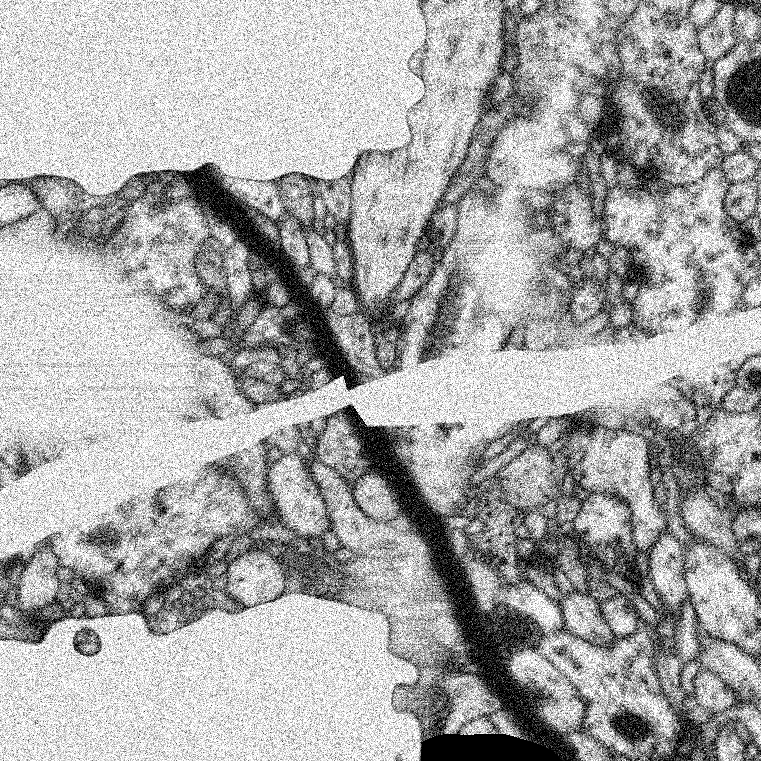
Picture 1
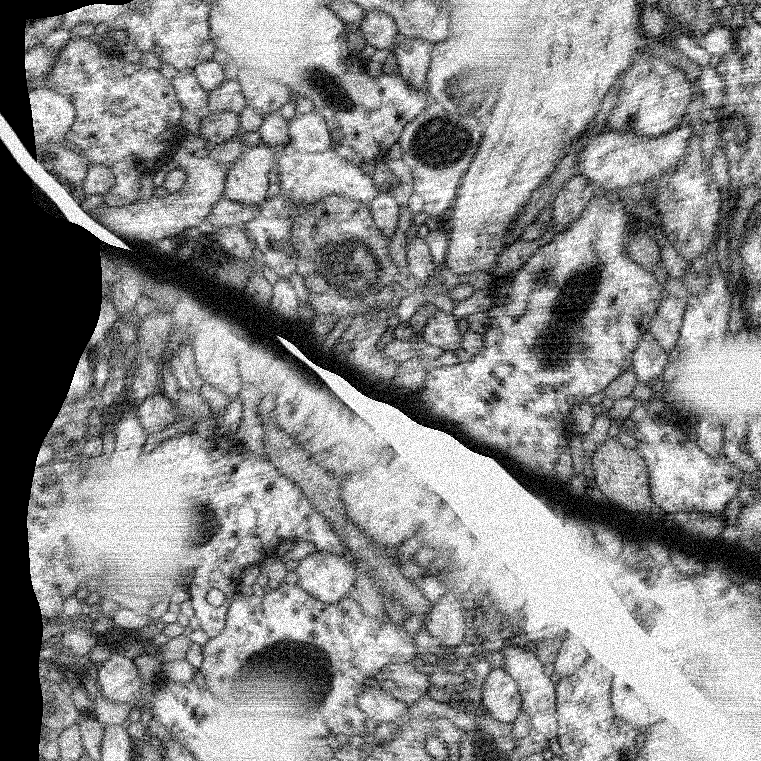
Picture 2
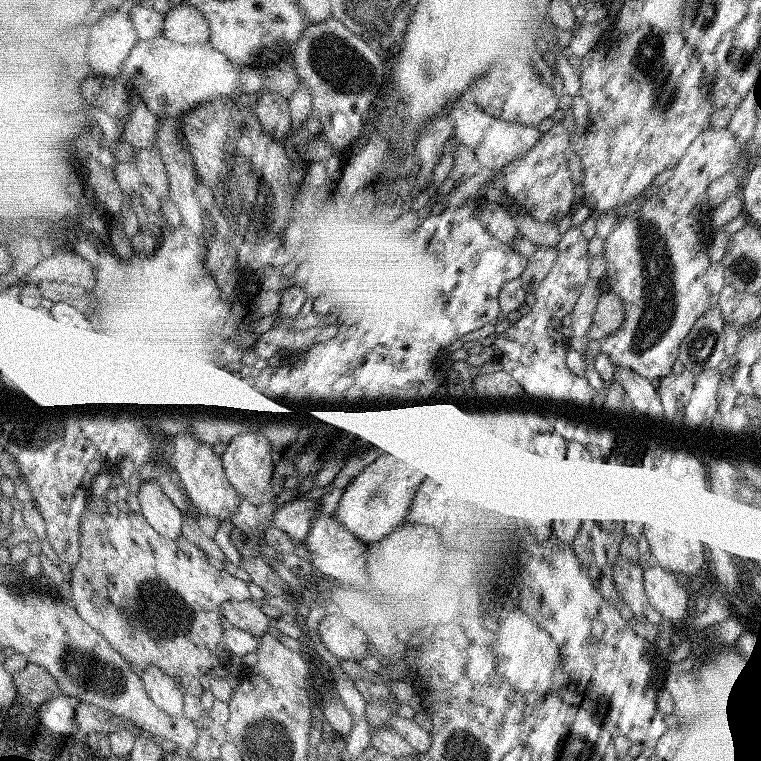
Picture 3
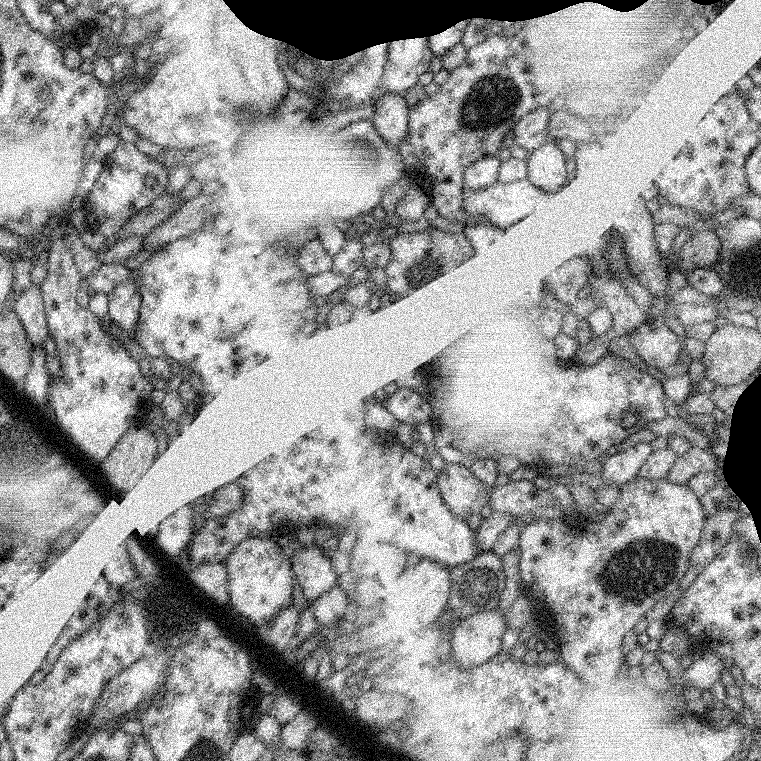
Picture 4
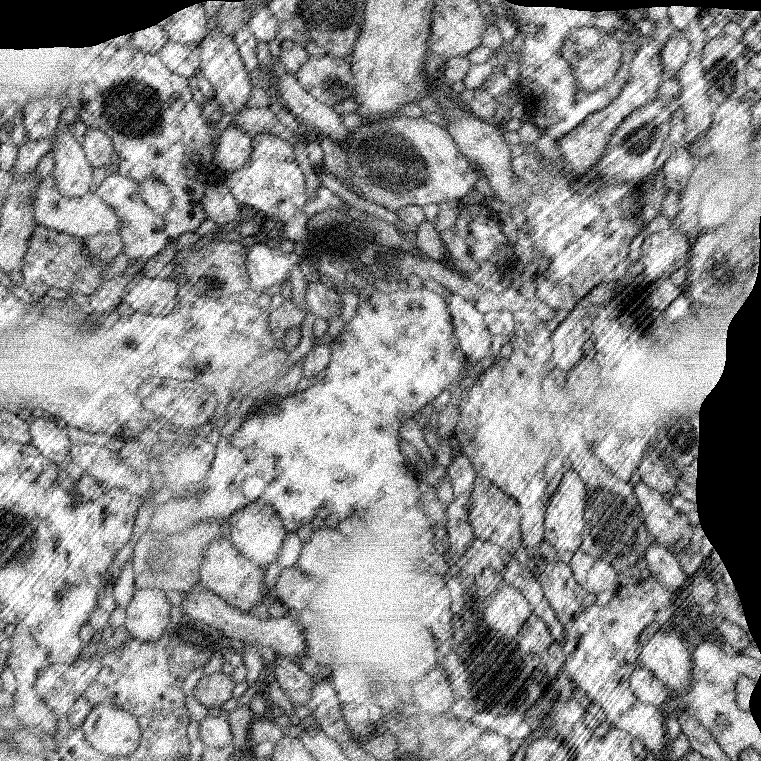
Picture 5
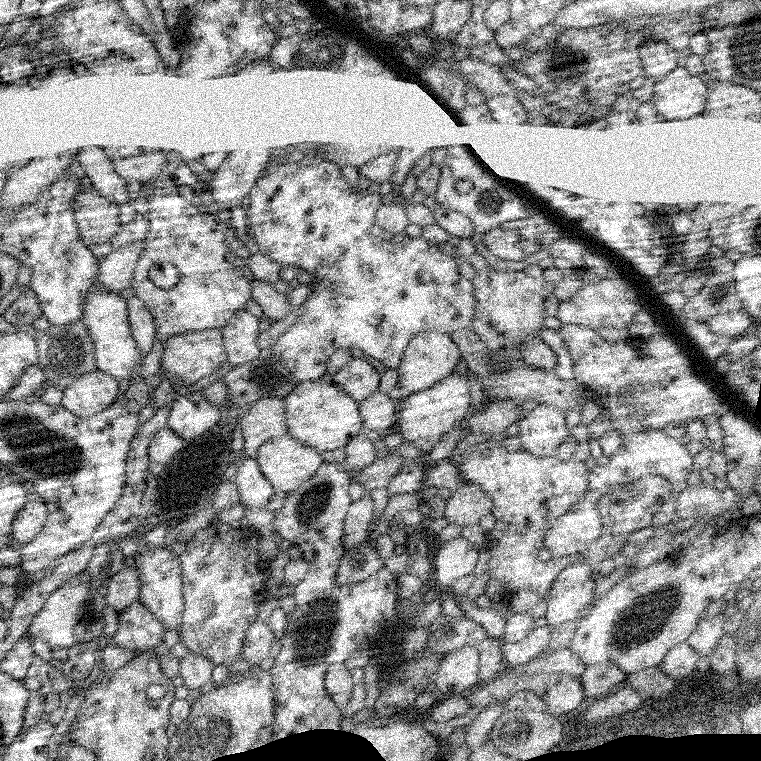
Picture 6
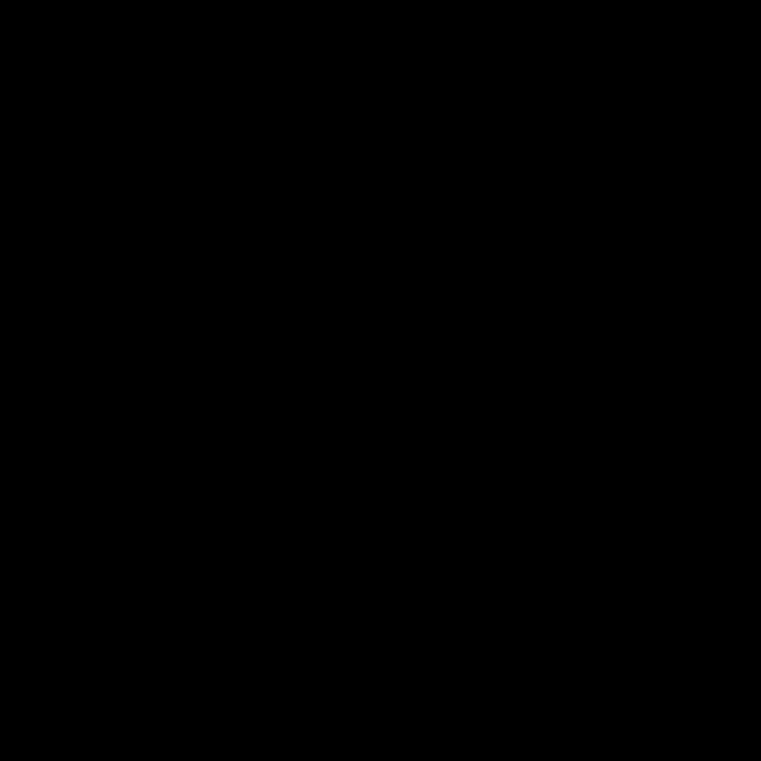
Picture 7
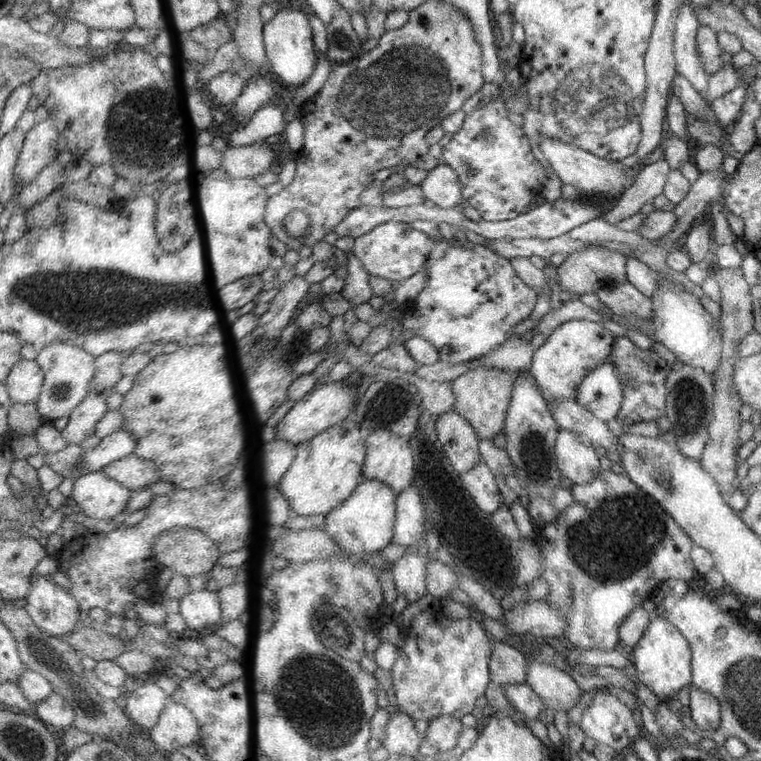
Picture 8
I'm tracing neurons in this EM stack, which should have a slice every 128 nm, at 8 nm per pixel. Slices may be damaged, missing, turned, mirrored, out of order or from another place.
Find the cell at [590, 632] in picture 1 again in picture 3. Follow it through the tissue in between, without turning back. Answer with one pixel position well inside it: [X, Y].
[552, 449]

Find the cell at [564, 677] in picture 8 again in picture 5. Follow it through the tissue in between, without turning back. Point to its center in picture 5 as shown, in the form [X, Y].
[547, 757]

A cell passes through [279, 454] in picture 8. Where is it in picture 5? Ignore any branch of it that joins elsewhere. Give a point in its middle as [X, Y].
[296, 589]

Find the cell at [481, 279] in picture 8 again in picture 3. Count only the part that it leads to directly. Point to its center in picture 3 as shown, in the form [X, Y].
[534, 358]

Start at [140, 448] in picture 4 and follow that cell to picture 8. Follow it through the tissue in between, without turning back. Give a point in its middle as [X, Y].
[483, 393]

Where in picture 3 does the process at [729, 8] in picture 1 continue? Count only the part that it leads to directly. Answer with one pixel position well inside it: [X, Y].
[711, 13]

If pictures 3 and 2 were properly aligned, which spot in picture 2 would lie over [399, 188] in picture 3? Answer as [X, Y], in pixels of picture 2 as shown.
[497, 231]

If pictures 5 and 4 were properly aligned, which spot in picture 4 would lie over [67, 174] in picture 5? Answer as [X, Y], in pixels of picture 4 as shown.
[555, 162]

